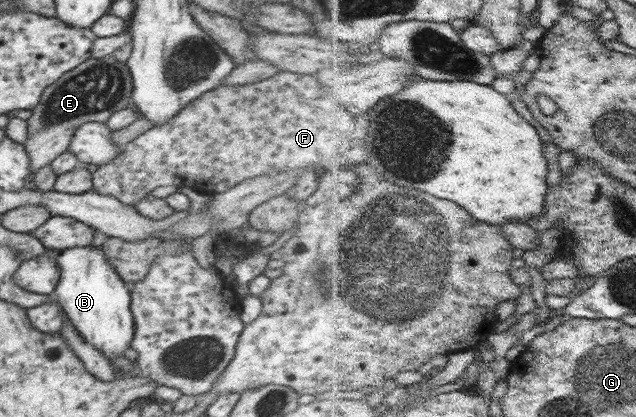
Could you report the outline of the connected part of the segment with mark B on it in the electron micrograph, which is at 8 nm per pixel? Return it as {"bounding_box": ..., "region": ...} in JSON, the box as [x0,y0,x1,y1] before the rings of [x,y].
{"bounding_box":[53,238,135,363],"region":[[[96,238],[91,245],[60,250],[56,264],[61,277],[53,297],[84,340],[112,363],[113,358],[124,357],[123,351],[130,347],[135,328],[130,310],[130,286],[113,271],[102,244],[103,241]]]}

